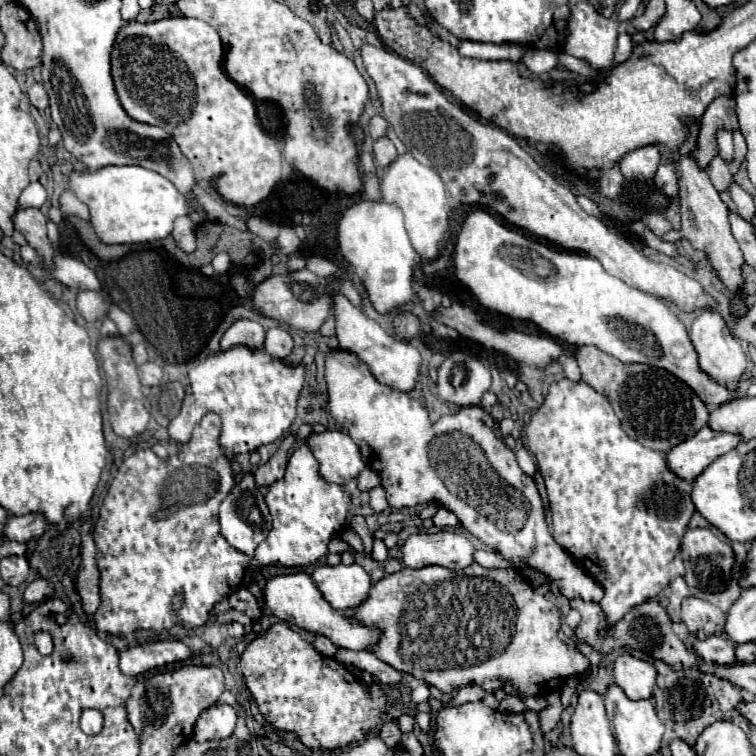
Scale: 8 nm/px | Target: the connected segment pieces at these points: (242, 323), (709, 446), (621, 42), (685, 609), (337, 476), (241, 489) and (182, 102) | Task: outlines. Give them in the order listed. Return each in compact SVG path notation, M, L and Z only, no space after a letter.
M239 319L221 337L221 351L227 351L235 345L243 345L249 349L261 349L263 339L265 339L265 329L257 321Z
M705 425L693 439L687 439L685 443L673 447L673 451L667 453L669 467L673 467L673 471L677 471L681 479L693 481L705 471L707 465L711 465L727 451L735 449L741 441L743 439L737 433L715 431Z
M621 33L621 35L619 35L619 39L617 39L617 47L615 47L613 63L623 63L623 61L631 55L633 47L635 47L635 43L633 43L631 35L629 35L629 33Z
M689 597L683 601L681 621L695 635L703 635L703 629L709 621L715 625L715 631L713 631L715 635L721 635L725 629L725 613L719 607L711 605L709 601L703 601L697 597Z
M343 431L311 433L307 437L307 445L319 463L321 477L327 483L345 485L347 481L355 479L365 467L359 447Z
M245 475L225 497L225 501L219 507L219 525L221 525L221 535L227 539L229 545L233 545L237 551L245 555L253 555L255 547L265 541L265 537L271 531L271 515L265 505L265 495L263 489L257 487L251 475Z
M169 17L155 23L129 21L123 25L113 45L111 71L121 105L133 119L169 131L183 155L193 163L197 179L215 181L215 187L225 201L253 207L279 183L283 159L277 141L259 127L253 99L223 73L221 61L223 43L209 23L187 17Z

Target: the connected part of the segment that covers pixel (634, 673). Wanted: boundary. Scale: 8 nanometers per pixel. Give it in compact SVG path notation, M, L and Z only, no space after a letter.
M623 653L615 661L615 683L629 695L629 699L647 699L655 687L655 667L649 661Z

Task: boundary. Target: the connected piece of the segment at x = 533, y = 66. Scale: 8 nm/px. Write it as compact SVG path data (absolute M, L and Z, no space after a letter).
M529 49L523 55L523 63L527 65L527 69L531 69L535 75L547 73L557 65L559 53L551 51L551 49Z

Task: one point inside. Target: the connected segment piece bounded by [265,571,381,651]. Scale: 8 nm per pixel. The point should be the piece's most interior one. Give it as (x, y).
(294, 598)

